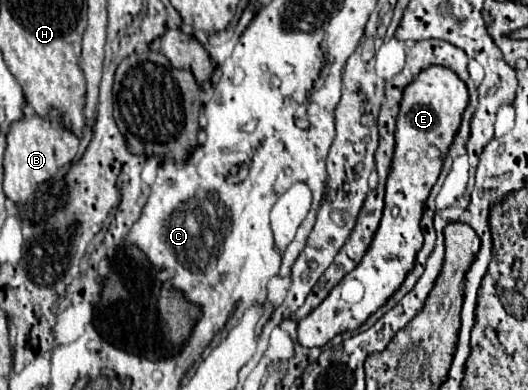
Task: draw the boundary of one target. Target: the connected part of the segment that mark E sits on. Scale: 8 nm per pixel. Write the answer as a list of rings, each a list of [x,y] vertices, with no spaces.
[[[433,65],[421,71],[403,91],[395,131],[395,155],[385,189],[385,211],[379,229],[363,261],[343,277],[327,299],[299,321],[297,341],[303,347],[325,347],[337,333],[355,331],[369,315],[383,307],[415,269],[417,253],[423,247],[421,217],[427,197],[439,179],[443,159],[461,127],[463,111],[469,105],[467,85],[447,67]]]

